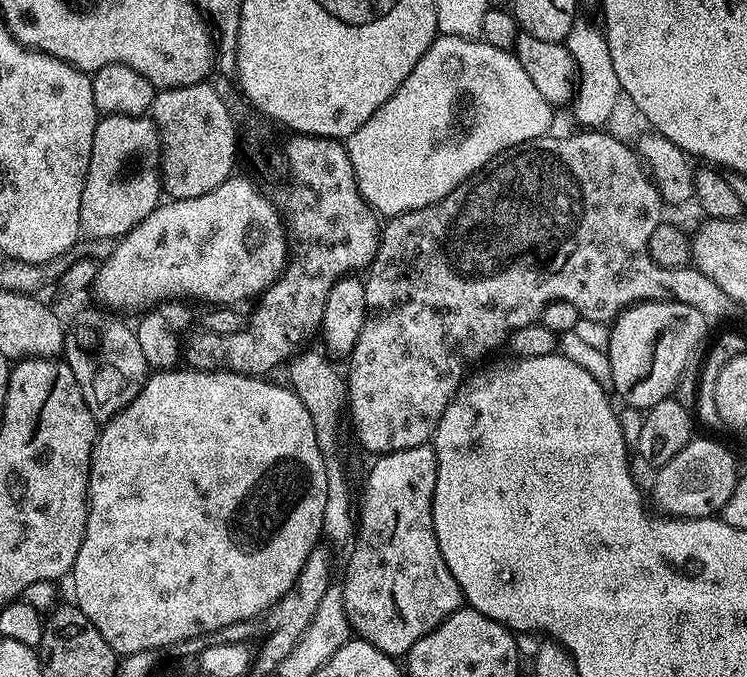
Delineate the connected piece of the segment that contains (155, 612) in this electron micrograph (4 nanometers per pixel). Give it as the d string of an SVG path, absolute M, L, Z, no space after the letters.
M177 366L167 370L156 370L145 380L140 393L123 410L118 414L114 414L108 420L103 421L96 443L92 445L92 469L88 475L88 521L86 522L86 534L82 538L82 550L78 550L78 558L72 567L70 581L72 580L72 592L76 595L74 597L76 607L82 610L82 614L86 614L86 618L90 618L90 622L96 627L98 634L102 634L102 638L106 638L106 642L110 645L112 651L121 657L129 656L135 652L165 648L171 644L180 644L182 641L192 640L196 636L217 634L216 632L230 627L231 624L240 624L243 620L252 620L255 616L262 615L263 612L265 615L273 604L278 603L291 590L298 578L298 574L302 570L302 566L306 562L306 558L310 558L312 551L321 543L324 530L324 515L326 514L326 490L328 489L324 451L318 446L316 427L310 418L310 410L306 410L302 398L298 398L298 394L293 392L291 387L281 384L271 384L268 378L243 376L241 372L233 372L231 370L201 370L191 366Z

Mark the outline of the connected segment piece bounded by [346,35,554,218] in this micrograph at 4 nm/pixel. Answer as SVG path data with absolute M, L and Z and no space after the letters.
M437 35L426 54L418 58L418 66L410 70L406 82L354 134L346 137L356 188L365 204L384 218L425 208L446 198L446 194L508 148L549 135L552 112L553 105L542 98L526 70L522 70L522 62L509 49L495 48L480 38Z

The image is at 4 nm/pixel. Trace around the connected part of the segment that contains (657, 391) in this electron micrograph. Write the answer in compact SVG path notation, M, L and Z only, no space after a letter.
M646 300L642 304L634 304L630 308L625 308L615 320L611 321L609 334L609 346L607 349L608 357L610 358L610 370L612 371L611 387L616 387L616 392L621 396L623 403L630 407L636 407L641 410L653 408L658 402L669 399L675 393L676 383L680 380L682 370L686 366L686 362L693 359L696 347L700 344L700 339L704 336L704 324L706 325L706 317L698 310L694 310L685 304L676 304L673 300Z

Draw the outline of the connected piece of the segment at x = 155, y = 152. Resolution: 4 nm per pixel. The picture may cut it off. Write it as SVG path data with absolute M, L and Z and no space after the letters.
M101 115L96 121L90 166L82 190L81 233L94 239L116 240L145 220L161 203L162 145L156 121L147 115Z

